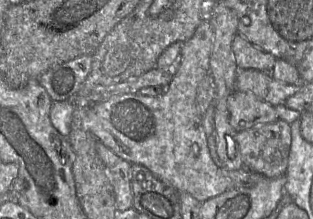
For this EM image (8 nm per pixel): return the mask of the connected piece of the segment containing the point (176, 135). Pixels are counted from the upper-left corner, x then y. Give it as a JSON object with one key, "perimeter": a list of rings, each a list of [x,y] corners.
{"perimeter":[[[206,17],[194,35],[183,42],[174,76],[163,95],[116,95],[92,105],[85,113],[87,129],[115,154],[131,164],[145,166],[162,182],[179,193],[192,195],[201,203],[231,189],[211,158],[203,119],[196,104],[198,85],[210,72],[213,40],[214,30]]]}

